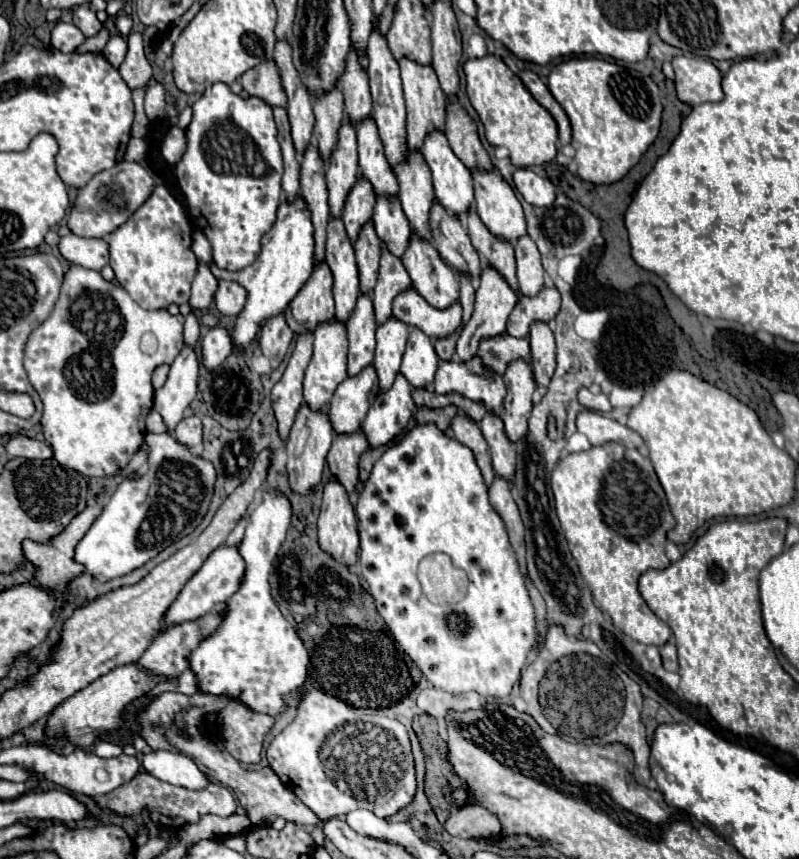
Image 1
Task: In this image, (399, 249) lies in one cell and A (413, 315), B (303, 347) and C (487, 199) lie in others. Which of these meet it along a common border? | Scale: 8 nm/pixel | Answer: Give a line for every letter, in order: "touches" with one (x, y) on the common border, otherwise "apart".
A: apart
B: apart
C: apart

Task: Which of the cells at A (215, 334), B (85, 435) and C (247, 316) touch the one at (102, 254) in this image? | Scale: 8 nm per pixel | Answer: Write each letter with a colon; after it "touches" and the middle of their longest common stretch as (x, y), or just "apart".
A: apart
B: touches (85, 267)
C: apart

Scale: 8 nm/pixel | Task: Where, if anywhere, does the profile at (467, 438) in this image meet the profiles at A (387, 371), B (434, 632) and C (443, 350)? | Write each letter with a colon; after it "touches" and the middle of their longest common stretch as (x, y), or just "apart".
A: apart
B: touches (473, 456)
C: apart

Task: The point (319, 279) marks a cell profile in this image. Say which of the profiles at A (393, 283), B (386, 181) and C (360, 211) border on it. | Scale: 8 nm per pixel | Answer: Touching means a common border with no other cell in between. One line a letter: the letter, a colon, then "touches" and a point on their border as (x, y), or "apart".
A: apart
B: apart
C: apart

